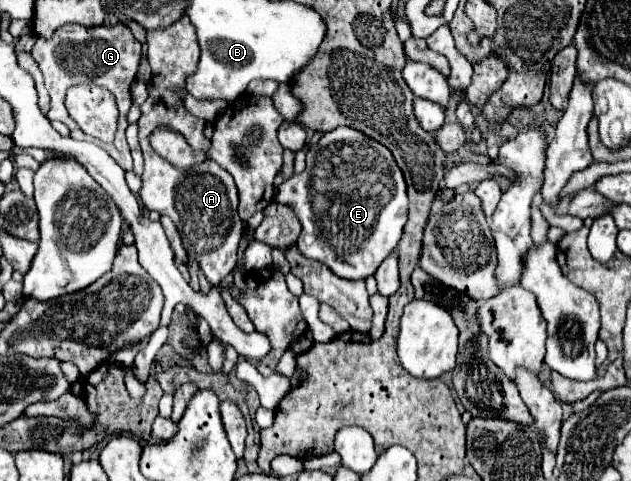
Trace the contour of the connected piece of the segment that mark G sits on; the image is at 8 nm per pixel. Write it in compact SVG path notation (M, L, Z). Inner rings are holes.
M121 23L91 27L89 31L91 33L85 33L85 27L81 27L81 25L65 25L65 27L57 29L55 35L49 41L43 39L43 37L37 37L37 41L35 41L33 49L31 49L31 55L37 61L37 65L39 65L41 73L43 73L43 79L45 79L45 87L47 87L47 91L51 95L51 111L47 113L47 117L63 121L69 127L73 139L93 141L93 143L101 145L125 171L131 171L133 161L131 161L131 149L129 149L127 139L125 139L125 129L129 125L127 123L127 113L129 113L129 107L131 107L129 87L135 81L135 75L137 75L137 69L139 69L141 43ZM79 83L101 85L101 87L107 87L115 95L117 107L119 107L119 129L117 129L115 141L111 145L99 143L93 137L85 135L79 129L79 125L73 119L69 119L69 113L65 111L63 99L65 99L67 89L73 87L73 85L79 85Z

